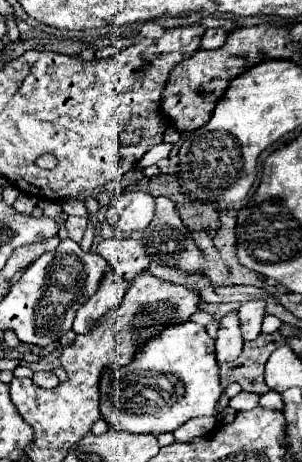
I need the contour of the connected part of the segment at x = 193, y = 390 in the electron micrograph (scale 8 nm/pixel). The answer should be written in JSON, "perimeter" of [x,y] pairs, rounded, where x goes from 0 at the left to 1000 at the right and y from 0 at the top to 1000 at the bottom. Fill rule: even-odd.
{"perimeter":[[[609,697],[530,714],[510,732],[457,753],[417,792],[358,792],[331,810],[331,896],[391,935],[430,939],[536,939],[576,935],[629,905],[722,900],[722,861],[735,853],[722,823],[722,784],[709,766],[709,736],[682,710],[642,697]]]}

